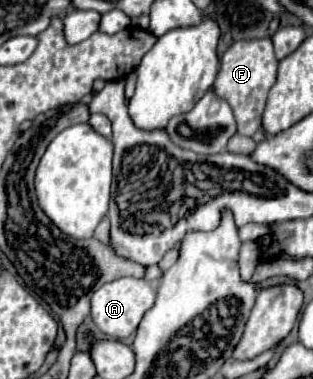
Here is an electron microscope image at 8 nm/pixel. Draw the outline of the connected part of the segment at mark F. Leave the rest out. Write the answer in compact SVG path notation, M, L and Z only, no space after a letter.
M271 38L263 40L239 40L227 48L227 52L221 58L219 72L213 82L213 92L221 100L229 102L235 114L237 122L237 134L241 136L253 136L261 128L261 114L265 110L267 94L271 86L275 84L277 76L277 58L273 52Z

